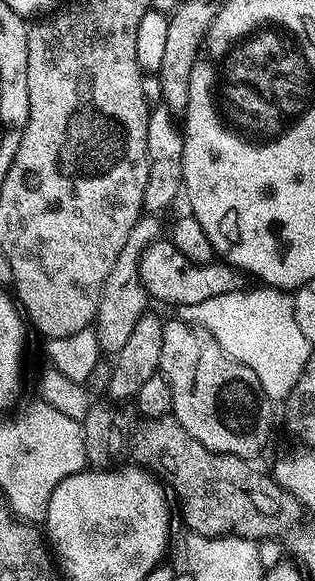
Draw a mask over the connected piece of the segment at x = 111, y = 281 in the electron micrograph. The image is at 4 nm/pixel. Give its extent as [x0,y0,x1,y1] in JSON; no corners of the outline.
[93,216,160,356]

